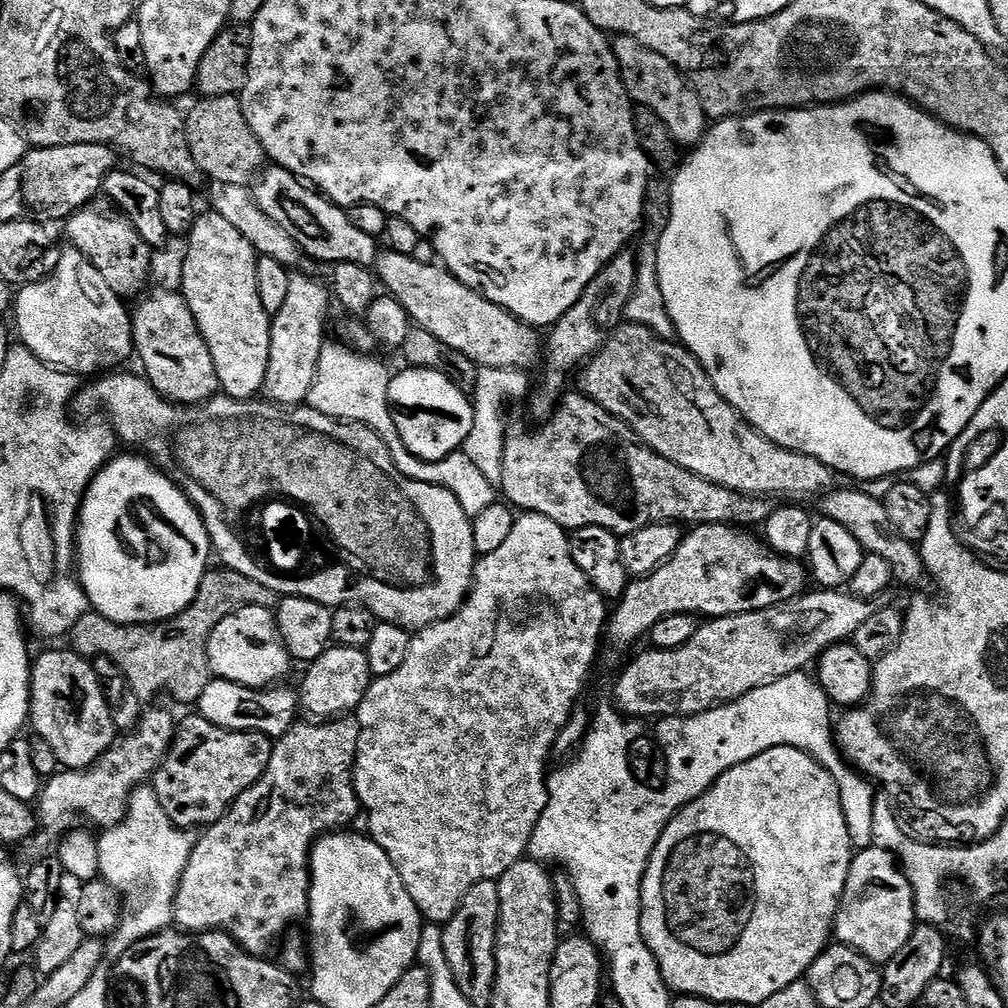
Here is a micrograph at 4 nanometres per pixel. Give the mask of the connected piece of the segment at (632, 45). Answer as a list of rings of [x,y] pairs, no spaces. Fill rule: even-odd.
[[[616,36],[612,40],[612,53],[616,55],[616,61],[620,67],[620,77],[624,79],[624,88],[628,92],[629,100],[632,101],[633,105],[649,108],[654,114],[658,114],[658,118],[662,118],[666,130],[670,130],[673,144],[695,146],[704,139],[704,133],[710,127],[710,117],[702,110],[702,102],[696,97],[692,85],[680,75],[674,65],[666,62],[666,58],[662,58],[662,54],[654,54],[654,50],[646,50],[646,46],[634,42],[634,38],[629,36]]]

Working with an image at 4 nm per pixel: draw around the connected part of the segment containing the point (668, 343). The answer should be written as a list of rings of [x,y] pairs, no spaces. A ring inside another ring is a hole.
[[[621,323],[595,356],[583,365],[579,376],[579,391],[612,416],[628,423],[636,431],[641,444],[718,486],[751,496],[785,496],[783,499],[788,502],[806,502],[804,500],[811,496],[820,498],[837,487],[837,473],[818,462],[818,458],[778,446],[767,440],[754,426],[747,424],[742,414],[738,414],[738,410],[734,410],[734,406],[730,406],[730,402],[718,394],[706,370],[683,344],[655,336],[644,326]]]

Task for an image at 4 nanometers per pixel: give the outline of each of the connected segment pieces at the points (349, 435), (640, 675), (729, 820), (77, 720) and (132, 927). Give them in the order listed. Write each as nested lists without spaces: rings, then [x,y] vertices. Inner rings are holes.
[[[128,370],[101,375],[93,388],[85,392],[83,389],[78,396],[81,410],[92,412],[96,404],[108,408],[107,419],[116,429],[117,437],[123,443],[125,440],[133,444],[136,447],[133,449],[143,453],[164,475],[187,491],[200,510],[213,549],[218,556],[220,552],[219,563],[223,567],[246,574],[246,578],[254,578],[254,582],[262,582],[262,586],[274,590],[277,597],[301,596],[333,610],[341,606],[359,606],[372,613],[377,621],[409,630],[427,628],[429,624],[450,618],[462,607],[472,591],[472,576],[476,573],[478,559],[472,520],[450,490],[408,480],[402,475],[394,466],[382,438],[378,438],[367,424],[332,420],[307,406],[285,410],[260,398],[235,400],[223,394],[213,396],[203,406],[177,406],[154,390],[143,375],[131,376],[124,371]],[[274,499],[297,507],[299,513],[306,516],[310,534],[308,548],[300,558],[302,562],[298,562],[302,566],[302,576],[288,576],[288,582],[266,574],[266,570],[278,568],[263,546],[258,552],[240,552],[244,540],[252,540],[252,536],[244,536],[244,528],[216,528],[216,503],[228,504],[229,510],[240,512]]]
[[[820,588],[815,591],[805,591],[795,600],[775,604],[773,608],[709,619],[701,623],[690,642],[677,648],[653,647],[652,652],[634,657],[616,680],[616,708],[631,718],[702,714],[721,704],[740,699],[752,690],[774,683],[786,675],[805,671],[830,646],[851,641],[853,634],[870,619],[872,612],[887,608],[893,603],[891,591],[883,592],[874,600],[863,600],[860,596],[853,596],[851,591],[835,588]]]
[[[778,746],[722,774],[697,800],[681,808],[665,827],[657,845],[654,846],[644,880],[641,882],[642,934],[646,946],[657,959],[661,976],[669,989],[676,994],[717,1000],[725,1006],[758,1006],[766,1002],[770,994],[786,990],[786,986],[790,986],[807,973],[808,967],[823,954],[833,939],[836,912],[840,908],[840,899],[844,893],[846,878],[850,874],[853,855],[850,830],[847,829],[846,817],[839,802],[839,788],[834,778],[810,754],[790,746]]]
[[[67,651],[44,652],[35,657],[28,714],[30,728],[58,754],[61,766],[79,770],[107,754],[118,739],[118,725],[104,697],[101,673],[96,673],[79,652]]]
[[[141,786],[133,790],[128,800],[128,813],[120,825],[99,837],[99,879],[110,882],[122,897],[124,913],[111,941],[116,954],[127,952],[173,923],[176,892],[194,845],[192,835],[191,831],[170,822],[166,810],[162,810],[162,802],[158,802],[155,787]]]

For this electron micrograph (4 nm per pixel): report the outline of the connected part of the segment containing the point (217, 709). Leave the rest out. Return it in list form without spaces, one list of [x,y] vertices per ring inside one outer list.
[[[213,678],[209,680],[206,690],[202,690],[198,712],[214,726],[231,732],[257,732],[263,736],[279,738],[285,736],[298,720],[297,693],[284,687],[288,686],[273,686],[267,690],[247,688],[229,680]]]

